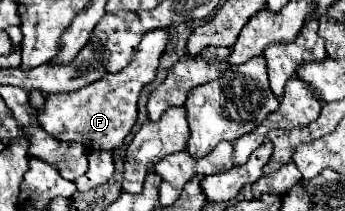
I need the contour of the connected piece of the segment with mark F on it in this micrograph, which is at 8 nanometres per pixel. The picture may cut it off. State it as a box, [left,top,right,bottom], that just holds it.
[38,29,168,151]

